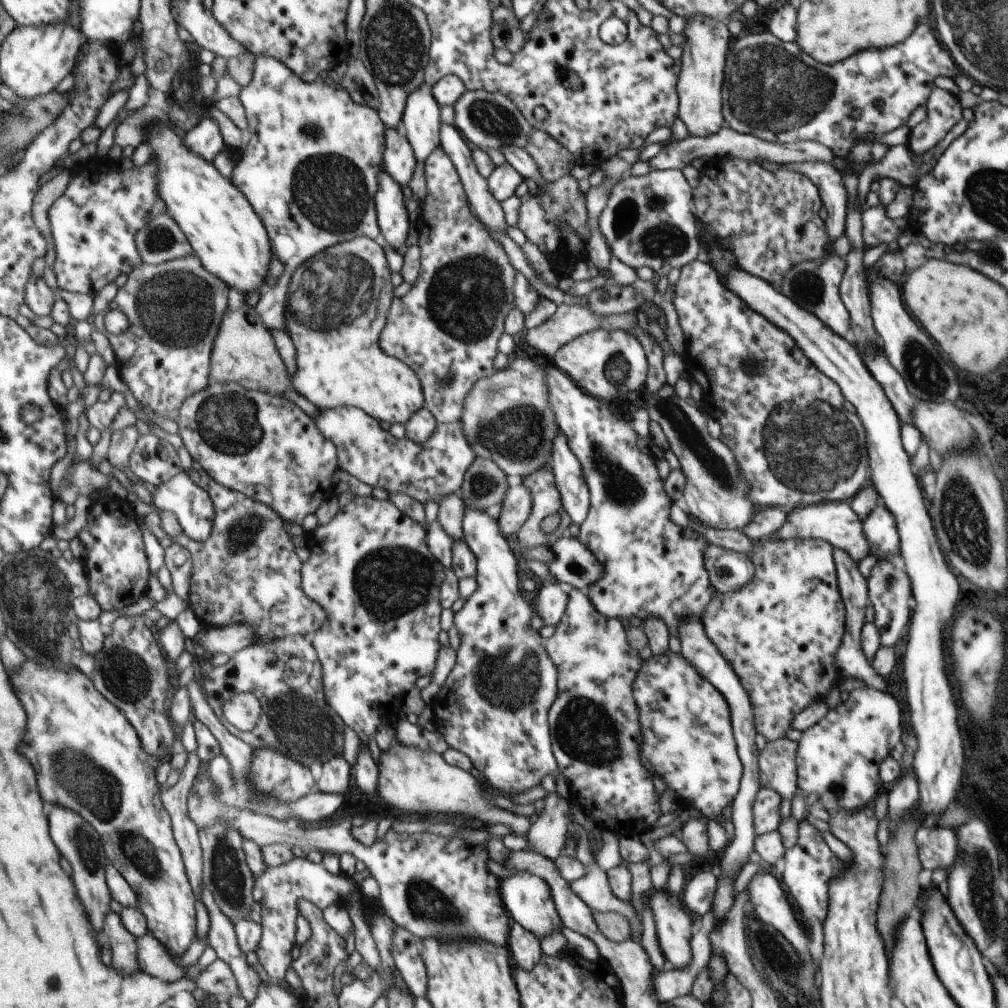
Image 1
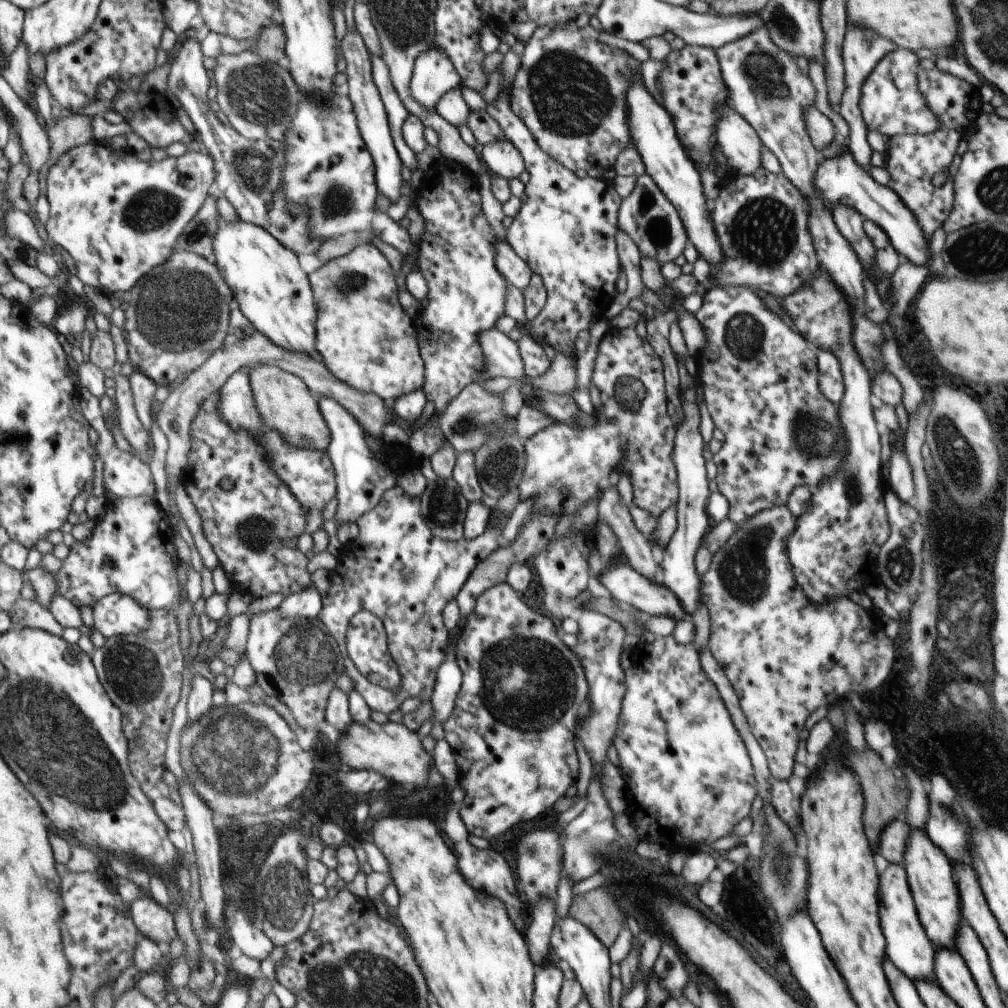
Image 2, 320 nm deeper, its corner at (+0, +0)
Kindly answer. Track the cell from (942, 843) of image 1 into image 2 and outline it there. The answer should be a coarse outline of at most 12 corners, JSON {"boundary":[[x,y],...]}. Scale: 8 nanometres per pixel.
{"boundary":[[900,818],[883,828],[876,848],[887,862],[904,864],[909,829]]}

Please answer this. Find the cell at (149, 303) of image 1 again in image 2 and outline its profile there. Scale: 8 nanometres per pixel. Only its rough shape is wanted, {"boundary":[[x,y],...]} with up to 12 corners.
{"boundary":[[175,251],[126,297],[129,359],[169,386],[224,346],[235,298]]}

